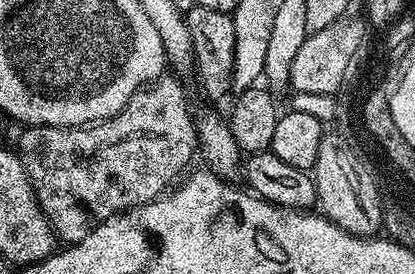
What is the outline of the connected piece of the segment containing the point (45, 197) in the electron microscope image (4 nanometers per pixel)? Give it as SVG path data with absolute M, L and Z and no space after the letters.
M163 75L149 86L139 88L138 93L115 116L109 116L106 120L76 128L53 128L40 124L26 126L21 129L22 137L18 140L18 146L16 145L17 156L22 160L23 168L30 179L31 186L34 188L38 204L42 208L43 214L50 221L51 229L59 241L65 242L67 245L80 242L84 238L88 238L88 234L92 234L92 230L96 230L96 226L100 226L105 220L119 216L121 212L127 212L130 208L139 208L142 204L151 204L154 200L159 199L191 167L191 165L189 166L190 159L196 156L196 149L198 148L198 129L193 123L186 124L186 96L182 93L182 88L177 82L179 83L173 75Z

